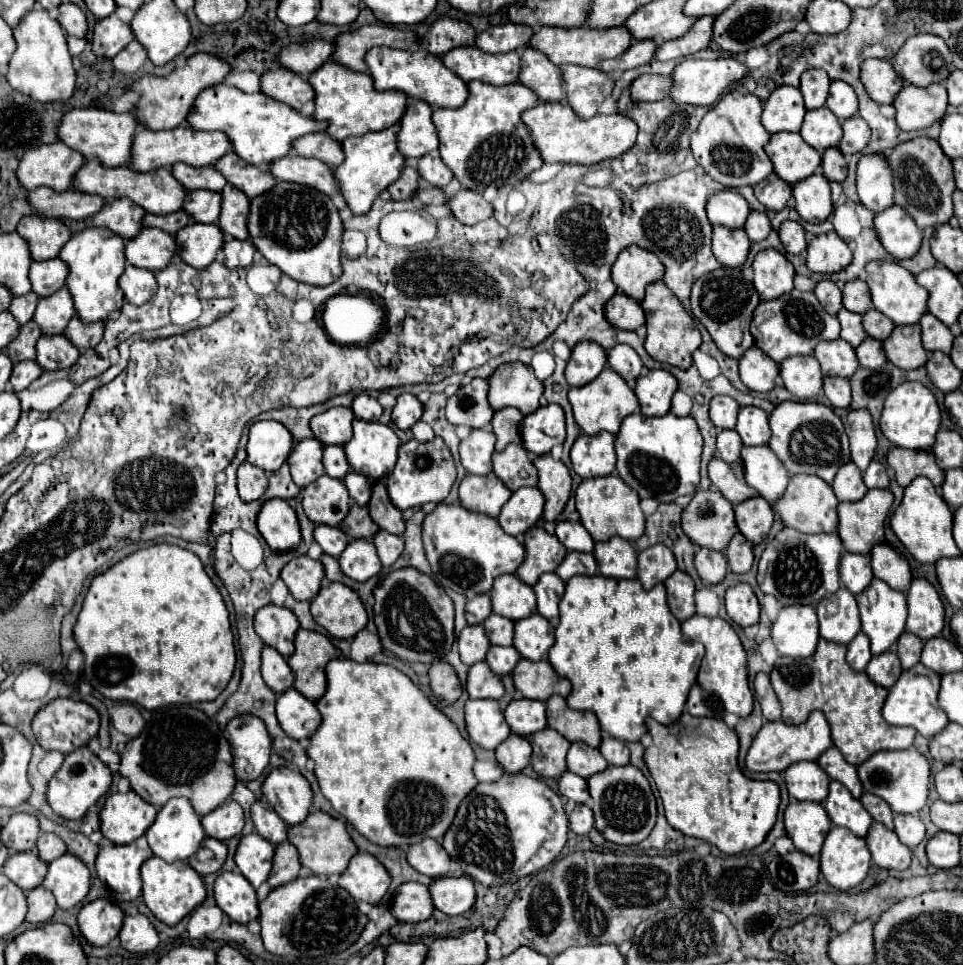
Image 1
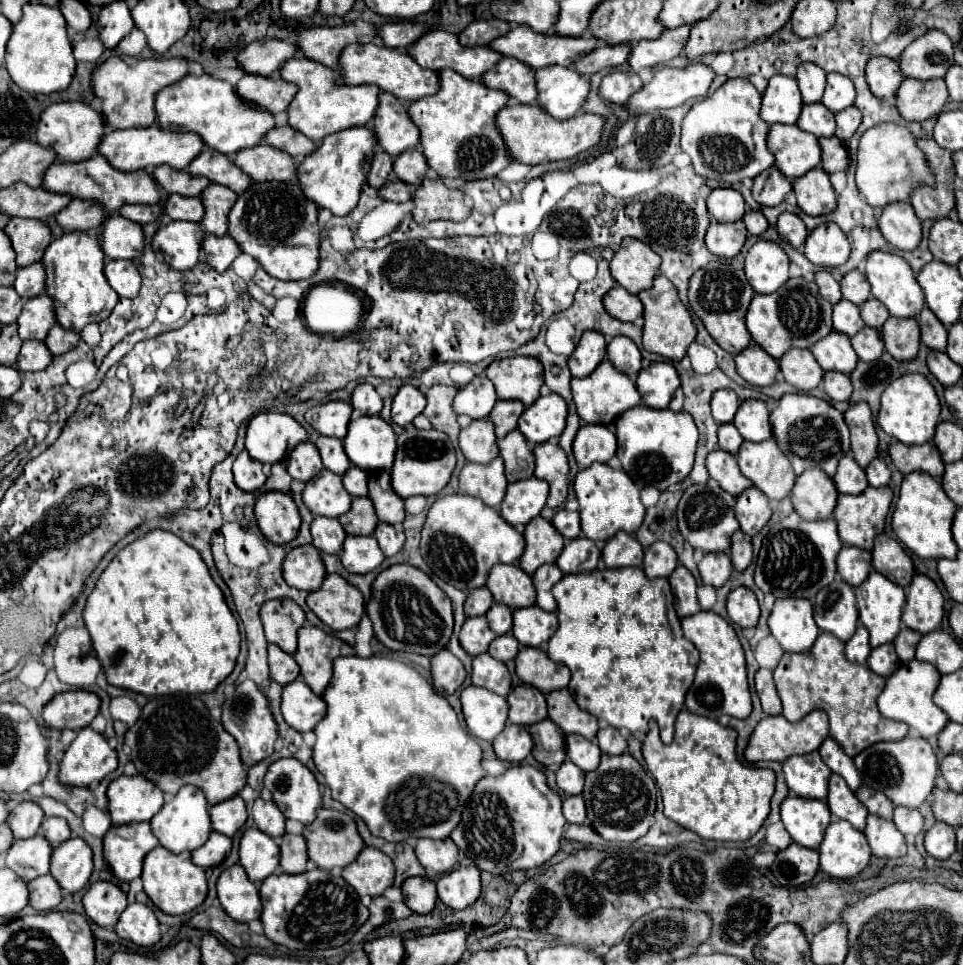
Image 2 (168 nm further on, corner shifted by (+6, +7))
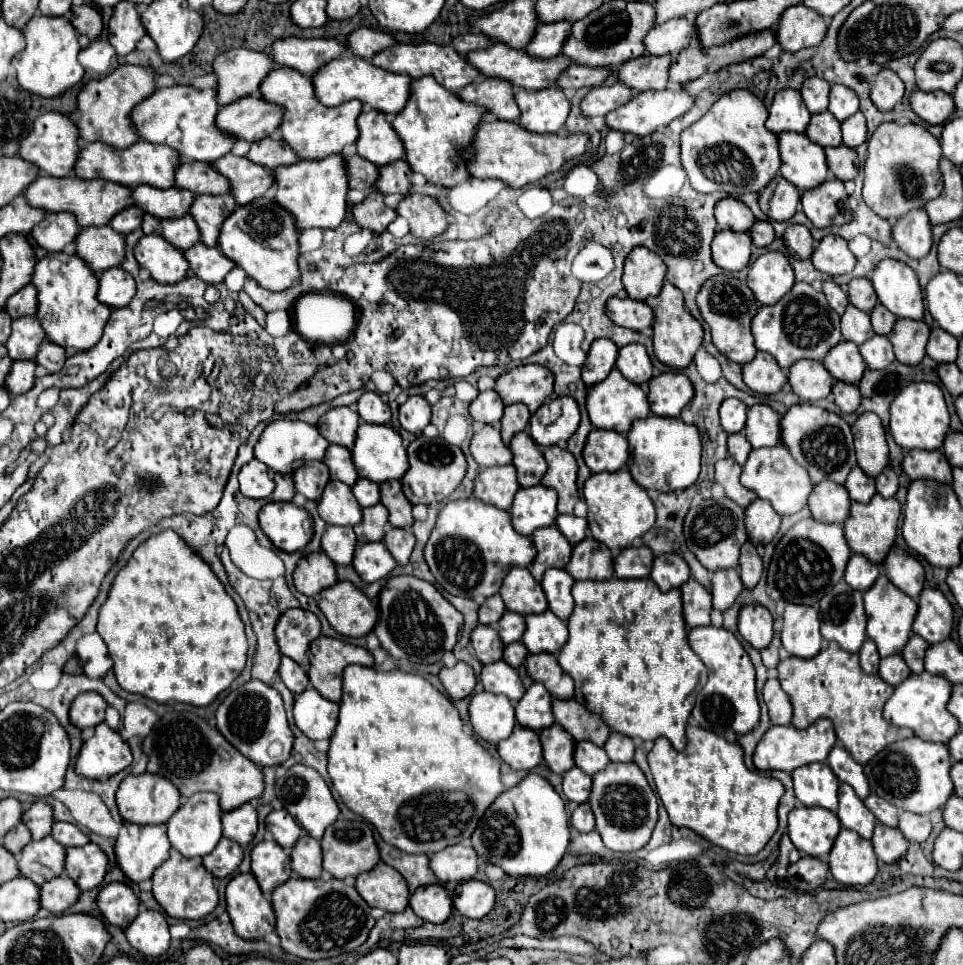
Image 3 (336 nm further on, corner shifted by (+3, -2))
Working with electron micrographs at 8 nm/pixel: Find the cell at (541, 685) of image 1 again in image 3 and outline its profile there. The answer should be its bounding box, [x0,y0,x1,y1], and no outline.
[526,653,574,699]

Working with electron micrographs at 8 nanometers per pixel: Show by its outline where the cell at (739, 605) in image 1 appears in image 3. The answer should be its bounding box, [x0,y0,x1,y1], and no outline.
[738,603,772,649]

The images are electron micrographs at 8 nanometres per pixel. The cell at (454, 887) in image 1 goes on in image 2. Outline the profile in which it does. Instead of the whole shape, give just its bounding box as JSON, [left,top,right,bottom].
[437,864,481,910]

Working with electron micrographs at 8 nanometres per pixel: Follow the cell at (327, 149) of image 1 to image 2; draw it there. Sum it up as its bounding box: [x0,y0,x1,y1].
[263,126,313,160]

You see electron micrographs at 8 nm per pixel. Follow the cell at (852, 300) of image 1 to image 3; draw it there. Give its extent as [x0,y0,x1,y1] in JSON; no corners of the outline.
[848,277,876,313]

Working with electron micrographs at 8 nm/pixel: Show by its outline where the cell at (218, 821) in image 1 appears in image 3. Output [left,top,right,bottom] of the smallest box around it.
[222,803,258,847]

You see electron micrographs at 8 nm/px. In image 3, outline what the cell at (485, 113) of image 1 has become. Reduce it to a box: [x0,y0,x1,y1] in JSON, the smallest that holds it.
[392,77,484,187]

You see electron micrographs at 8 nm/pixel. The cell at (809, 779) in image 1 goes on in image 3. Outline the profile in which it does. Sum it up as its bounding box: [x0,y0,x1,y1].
[792,763,838,809]

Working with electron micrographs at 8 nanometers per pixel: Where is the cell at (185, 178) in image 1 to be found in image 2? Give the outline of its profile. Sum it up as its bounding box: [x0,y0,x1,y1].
[151,166,209,196]

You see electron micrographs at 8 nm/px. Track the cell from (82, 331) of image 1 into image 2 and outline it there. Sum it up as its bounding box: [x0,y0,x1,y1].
[43,326,79,356]

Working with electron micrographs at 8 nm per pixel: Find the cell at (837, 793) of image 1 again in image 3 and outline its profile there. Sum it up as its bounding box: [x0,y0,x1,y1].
[836,783,876,839]

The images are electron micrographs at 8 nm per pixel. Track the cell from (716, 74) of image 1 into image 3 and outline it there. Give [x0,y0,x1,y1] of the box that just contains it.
[606,89,696,137]

